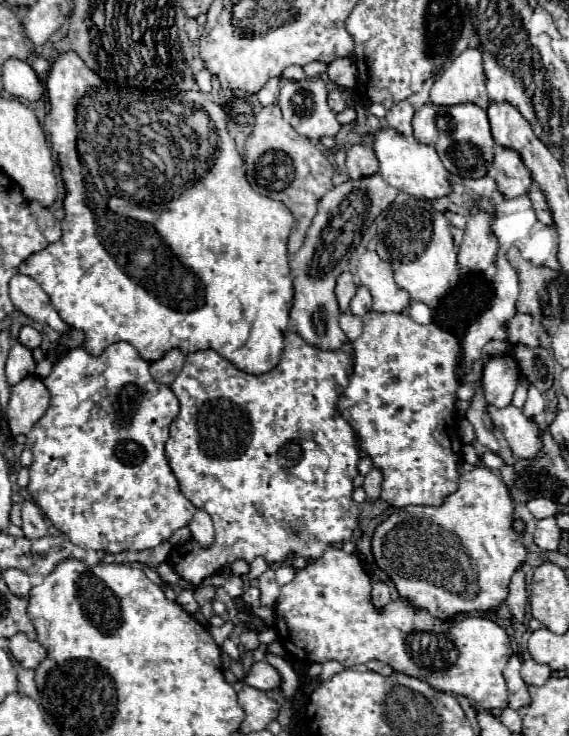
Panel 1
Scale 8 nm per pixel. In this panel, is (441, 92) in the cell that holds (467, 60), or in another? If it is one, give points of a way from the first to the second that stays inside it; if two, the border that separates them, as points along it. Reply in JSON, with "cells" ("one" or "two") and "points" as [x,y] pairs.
{"cells":"one","points":[[445,82]]}

